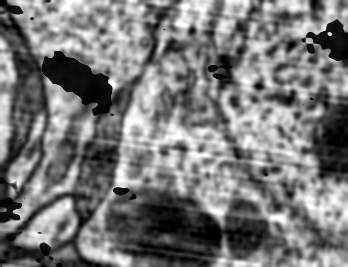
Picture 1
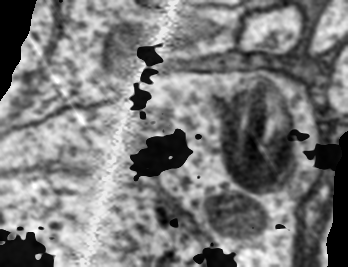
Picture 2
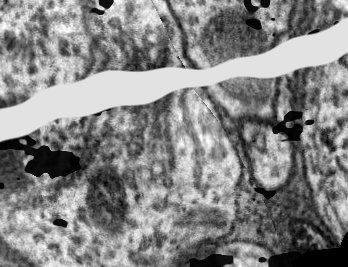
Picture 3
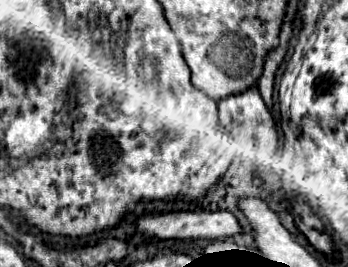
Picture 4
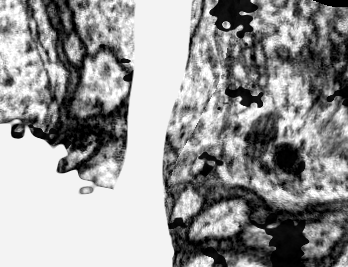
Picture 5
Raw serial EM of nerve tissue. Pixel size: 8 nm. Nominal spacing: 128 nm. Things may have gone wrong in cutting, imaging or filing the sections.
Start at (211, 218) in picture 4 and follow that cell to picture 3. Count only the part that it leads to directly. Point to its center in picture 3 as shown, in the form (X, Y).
(248, 258)

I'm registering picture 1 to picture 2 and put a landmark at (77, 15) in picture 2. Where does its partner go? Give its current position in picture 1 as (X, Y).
(72, 14)

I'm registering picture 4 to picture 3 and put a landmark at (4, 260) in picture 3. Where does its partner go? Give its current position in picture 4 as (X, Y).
(6, 245)

